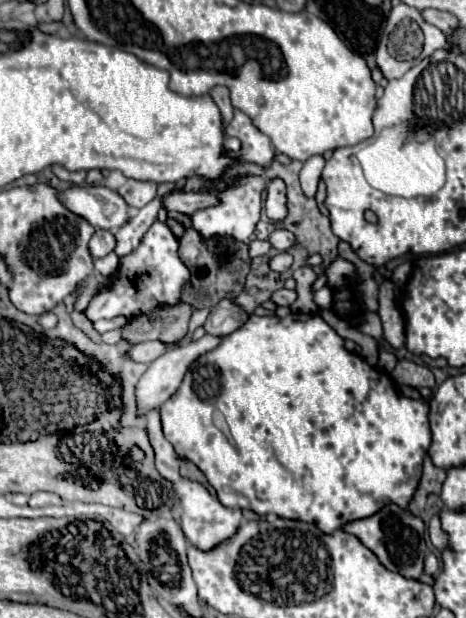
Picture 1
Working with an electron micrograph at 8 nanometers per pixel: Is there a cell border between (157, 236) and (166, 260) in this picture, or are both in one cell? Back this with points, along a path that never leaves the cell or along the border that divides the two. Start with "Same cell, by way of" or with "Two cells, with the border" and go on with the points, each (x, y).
Same cell, by way of (158, 249)

